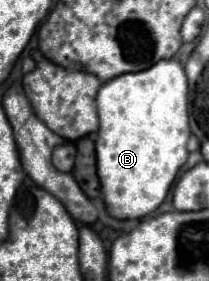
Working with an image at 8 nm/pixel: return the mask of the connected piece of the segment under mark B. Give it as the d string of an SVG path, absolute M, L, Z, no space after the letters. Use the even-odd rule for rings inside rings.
M175 58L159 60L151 68L141 72L127 72L101 84L97 92L99 112L99 138L97 148L97 172L101 180L101 192L105 206L115 218L141 218L157 210L165 200L179 168L187 162L187 140L191 136L187 120L187 76L181 62Z

